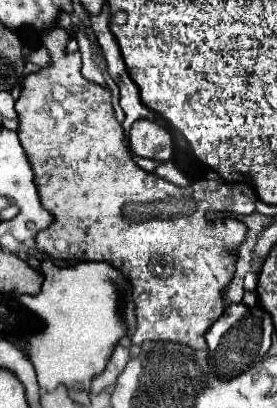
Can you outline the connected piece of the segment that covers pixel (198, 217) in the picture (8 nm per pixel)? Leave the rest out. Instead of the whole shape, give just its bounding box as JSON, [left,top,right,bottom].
[16,25,256,349]

